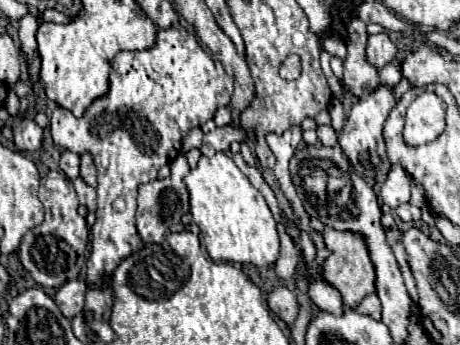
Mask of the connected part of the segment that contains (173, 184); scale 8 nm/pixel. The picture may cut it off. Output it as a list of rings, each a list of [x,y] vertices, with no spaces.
[[[184,155],[176,157],[172,163],[172,173],[166,179],[156,179],[138,187],[138,209],[136,209],[136,229],[140,233],[142,243],[164,243],[166,233],[172,225],[180,221],[184,213],[188,213],[188,191],[182,183],[184,175],[190,171]]]

